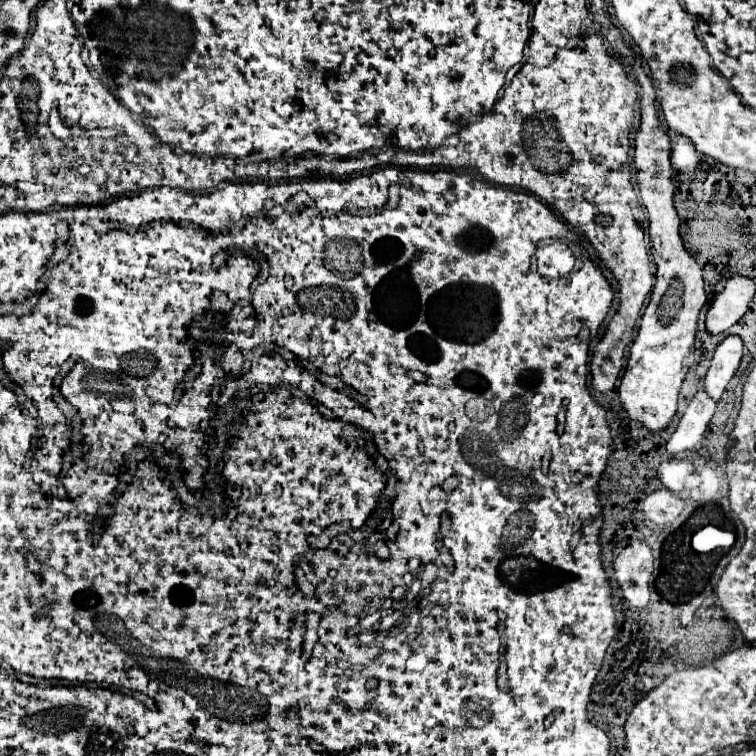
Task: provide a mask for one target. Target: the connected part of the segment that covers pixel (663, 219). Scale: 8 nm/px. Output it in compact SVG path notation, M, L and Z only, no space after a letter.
M641 124L637 132L639 144L639 162L635 158L637 182L640 197L649 212L649 234L651 234L651 254L657 264L657 278L651 292L649 306L641 318L639 334L631 346L629 366L621 378L619 394L625 412L643 422L649 430L663 430L671 424L671 418L677 412L677 394L681 382L685 380L687 370L693 364L693 344L697 332L697 320L703 304L707 302L703 270L695 262L695 258L685 250L679 226L681 220L677 216L673 194L675 186L671 182L671 150L669 150L669 134L665 130L657 130L649 124Z

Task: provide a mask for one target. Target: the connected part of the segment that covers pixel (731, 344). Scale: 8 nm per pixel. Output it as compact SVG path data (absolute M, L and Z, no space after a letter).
M727 336L715 350L711 368L705 378L705 390L711 398L719 400L729 380L739 370L739 362L743 358L743 340L739 336Z

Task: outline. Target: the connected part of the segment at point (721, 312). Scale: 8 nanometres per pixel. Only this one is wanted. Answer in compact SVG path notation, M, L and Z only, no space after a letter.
M731 276L719 292L707 312L707 330L711 334L721 334L729 330L733 324L737 324L743 314L747 312L751 300L755 296L755 280L747 276Z

